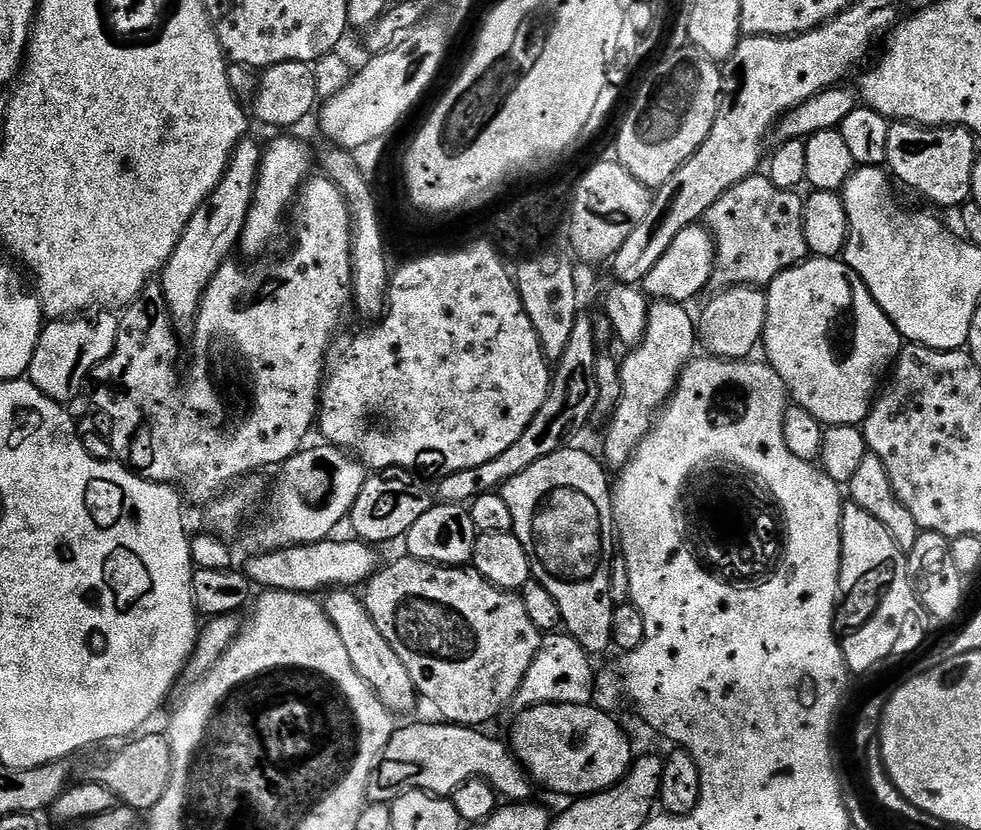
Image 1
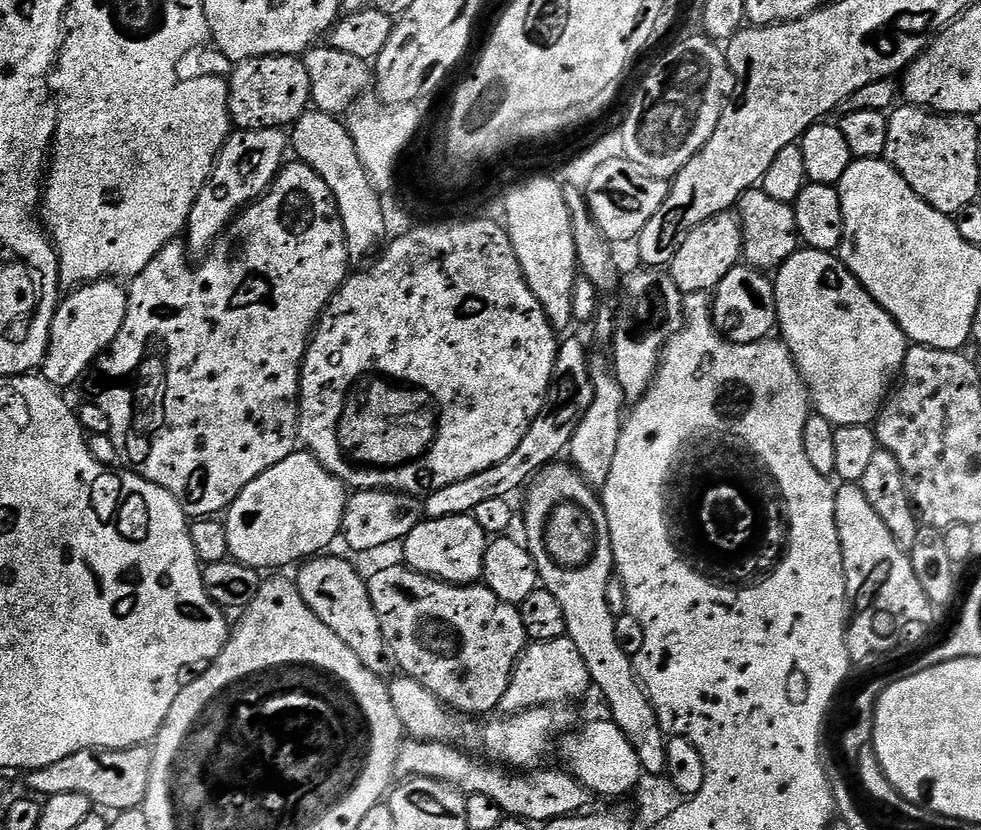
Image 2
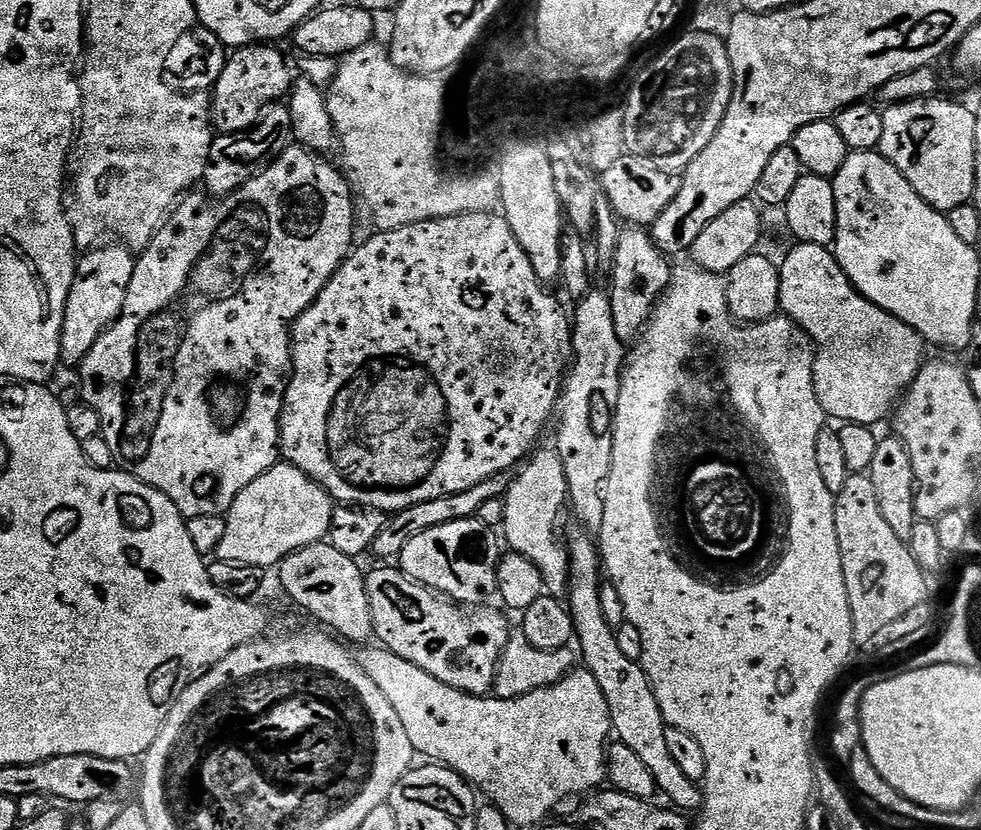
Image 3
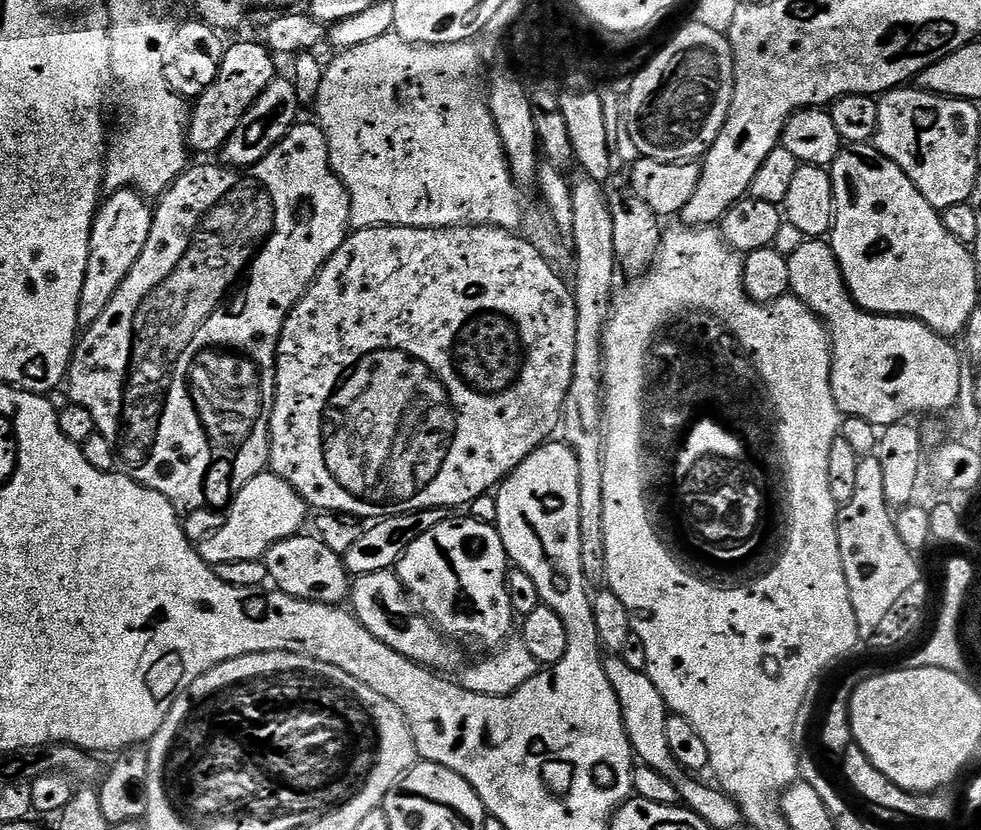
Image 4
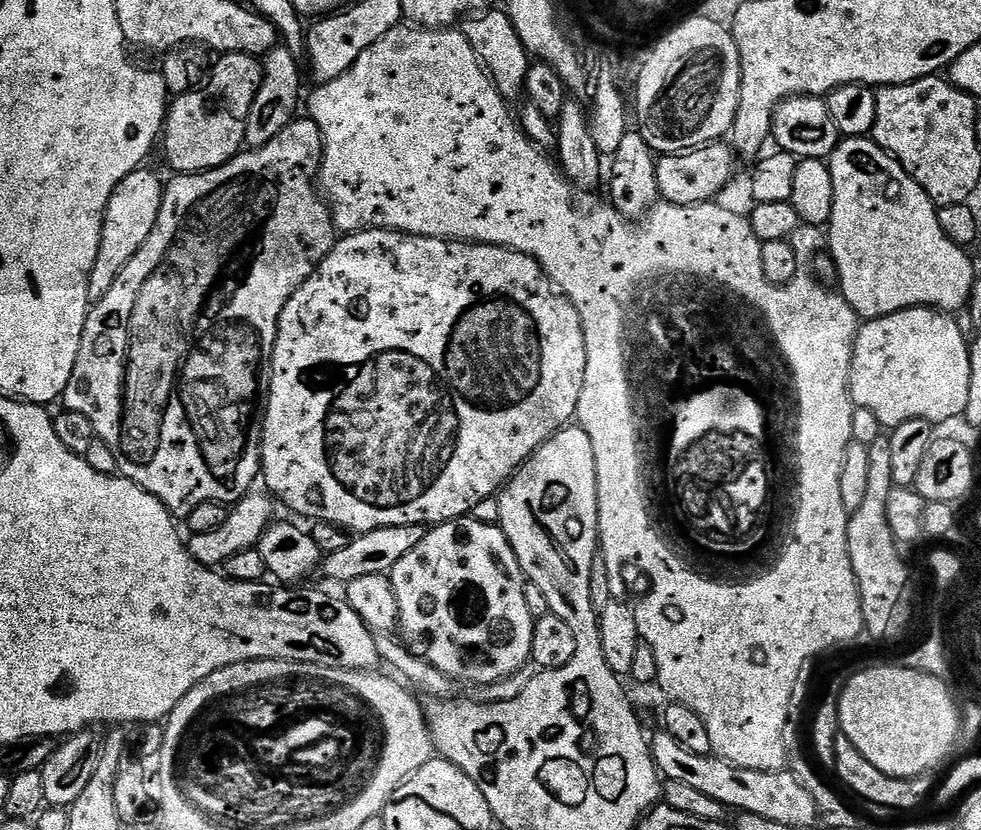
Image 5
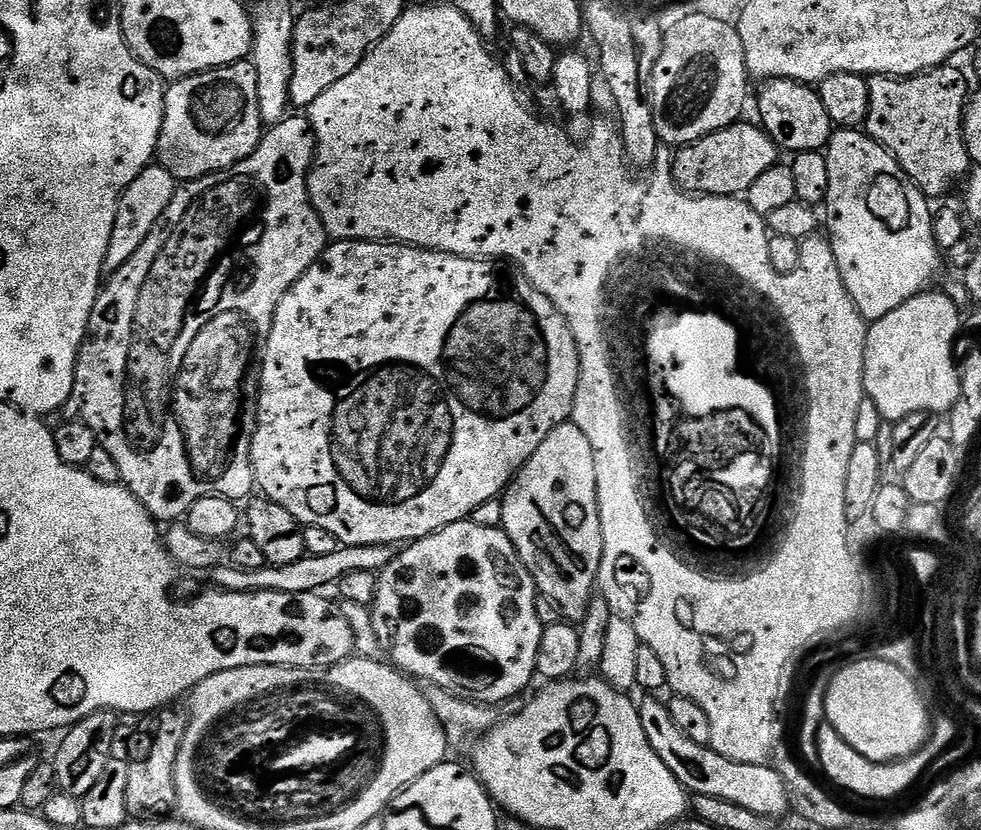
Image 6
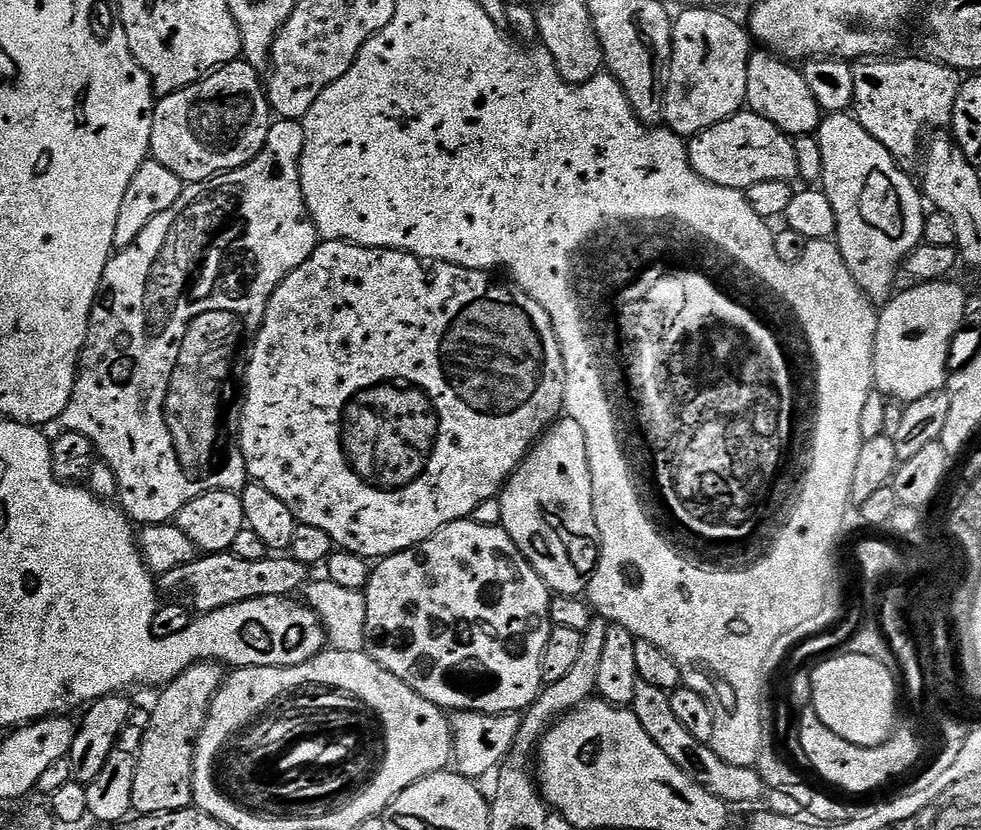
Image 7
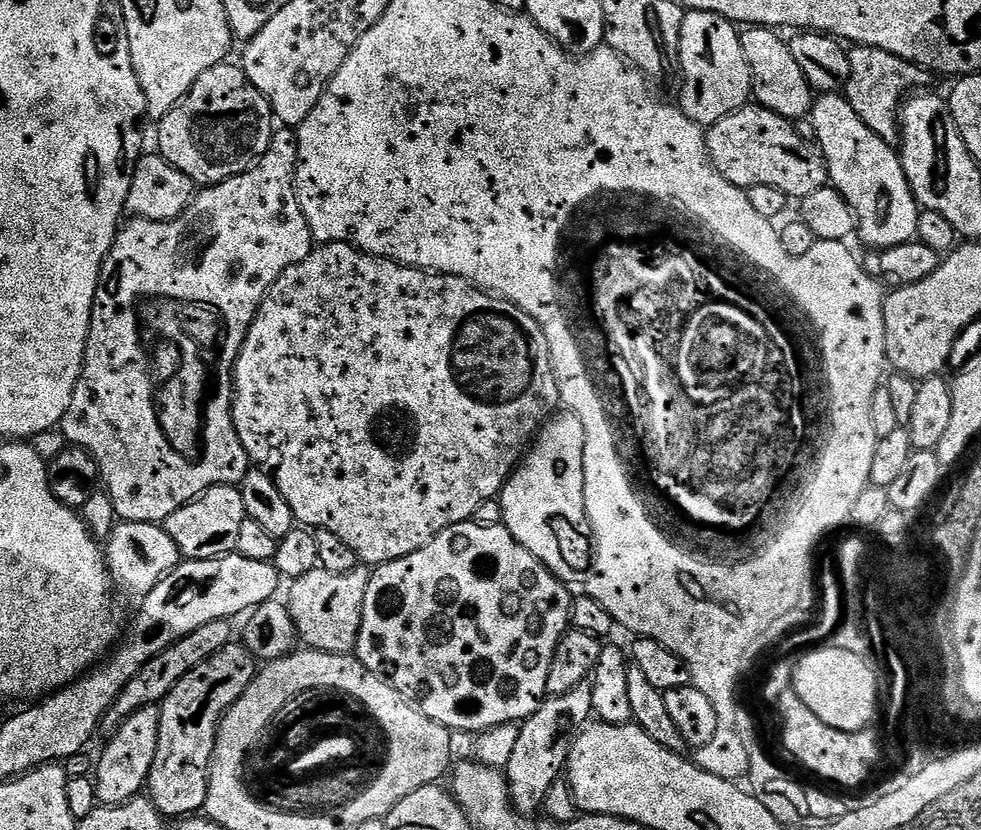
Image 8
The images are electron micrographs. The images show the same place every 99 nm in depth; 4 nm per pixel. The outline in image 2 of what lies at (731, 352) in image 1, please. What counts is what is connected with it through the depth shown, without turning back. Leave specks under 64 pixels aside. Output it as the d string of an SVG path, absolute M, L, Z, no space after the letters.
M732 268L730 274L726 274L726 278L722 278L720 285L714 289L711 307L712 325L731 344L753 344L769 339L777 327L776 286L773 277L767 271L758 268Z

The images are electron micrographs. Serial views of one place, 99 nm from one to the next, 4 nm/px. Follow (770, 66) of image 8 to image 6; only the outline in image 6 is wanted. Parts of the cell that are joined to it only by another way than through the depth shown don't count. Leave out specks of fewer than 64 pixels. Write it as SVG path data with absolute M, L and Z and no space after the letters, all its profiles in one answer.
M765 80L759 87L760 97L756 100L756 108L760 111L759 123L777 149L784 151L785 148L789 154L827 149L834 125L815 87L800 84L796 80Z

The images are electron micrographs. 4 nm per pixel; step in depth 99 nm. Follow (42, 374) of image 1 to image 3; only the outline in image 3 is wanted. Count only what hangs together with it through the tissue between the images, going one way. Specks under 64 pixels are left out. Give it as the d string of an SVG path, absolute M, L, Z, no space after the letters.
M108 242L85 251L76 265L76 281L70 286L70 298L64 315L64 341L60 358L65 365L78 366L90 354L94 342L119 318L126 302L126 290L136 269L133 249Z

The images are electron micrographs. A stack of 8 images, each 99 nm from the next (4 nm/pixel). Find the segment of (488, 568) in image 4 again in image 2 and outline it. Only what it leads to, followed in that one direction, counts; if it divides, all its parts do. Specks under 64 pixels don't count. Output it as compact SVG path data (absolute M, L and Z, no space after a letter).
M470 514L437 520L424 518L418 526L414 526L414 530L410 530L410 534L402 541L403 563L413 568L414 571L421 572L423 576L433 576L435 580L443 580L445 584L474 584L484 575L483 558L486 557L489 543L488 533L482 530L482 526L478 526L478 522Z

